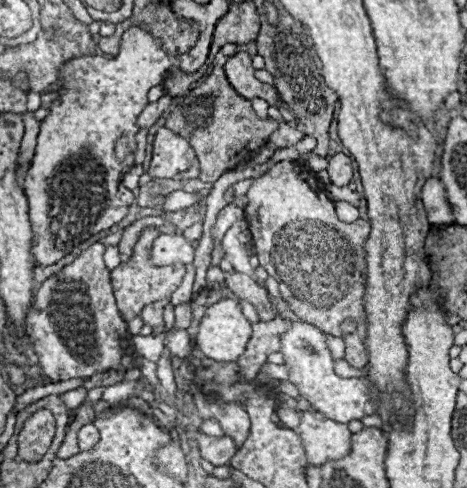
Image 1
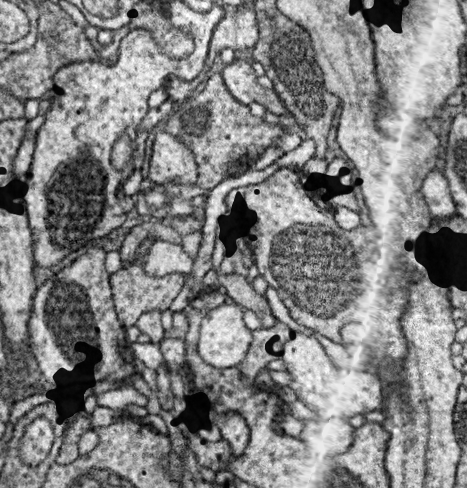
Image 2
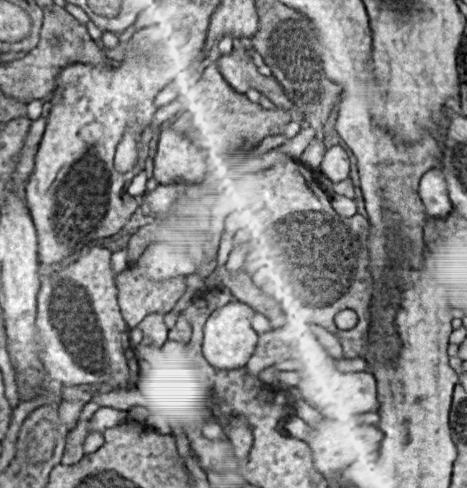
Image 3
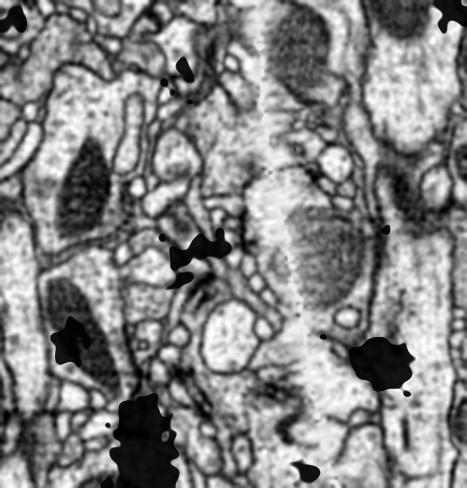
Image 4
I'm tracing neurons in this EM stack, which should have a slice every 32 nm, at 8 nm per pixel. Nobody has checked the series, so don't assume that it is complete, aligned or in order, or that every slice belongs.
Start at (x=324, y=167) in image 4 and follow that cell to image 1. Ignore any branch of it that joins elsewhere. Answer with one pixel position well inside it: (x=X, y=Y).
(x=341, y=168)

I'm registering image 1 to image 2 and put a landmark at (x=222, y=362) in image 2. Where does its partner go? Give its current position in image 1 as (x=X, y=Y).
(x=223, y=356)

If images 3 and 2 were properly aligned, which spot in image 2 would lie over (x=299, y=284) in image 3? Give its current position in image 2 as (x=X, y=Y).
(x=304, y=295)

